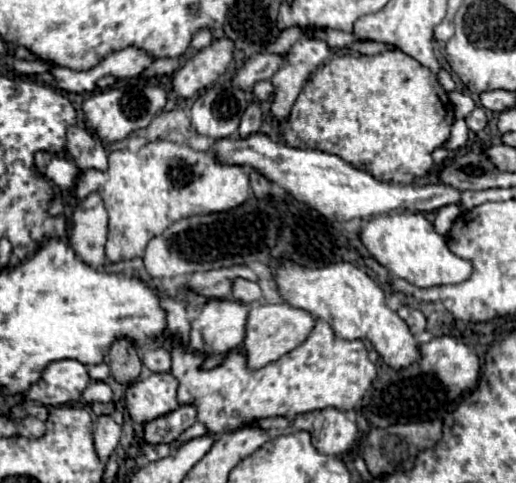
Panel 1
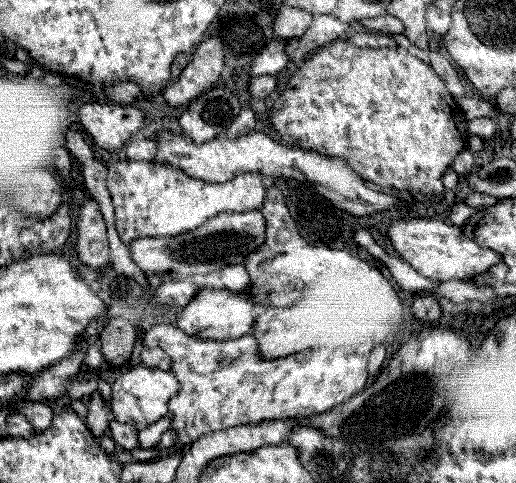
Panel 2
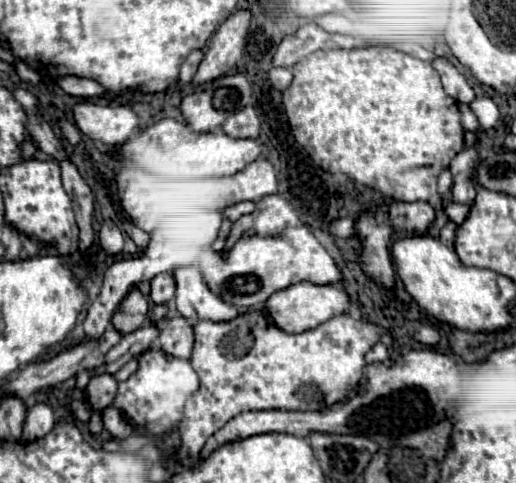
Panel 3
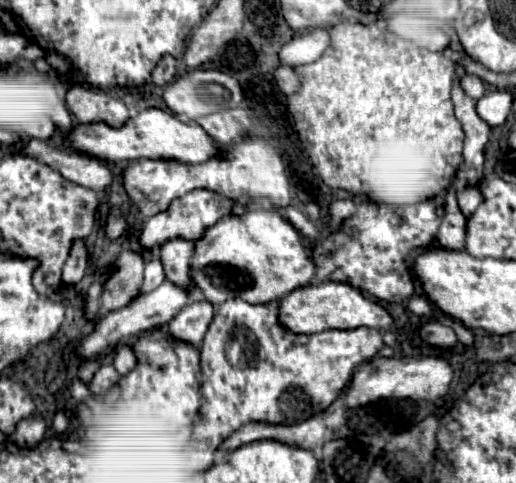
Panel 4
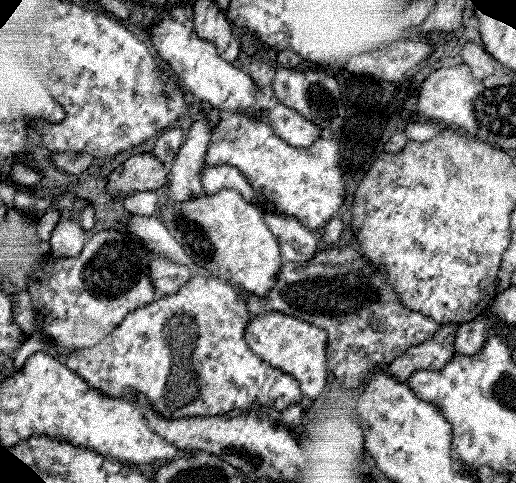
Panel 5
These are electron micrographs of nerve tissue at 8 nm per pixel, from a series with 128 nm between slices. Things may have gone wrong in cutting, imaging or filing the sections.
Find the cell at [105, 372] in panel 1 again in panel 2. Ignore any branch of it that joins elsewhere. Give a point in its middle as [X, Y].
[95, 361]

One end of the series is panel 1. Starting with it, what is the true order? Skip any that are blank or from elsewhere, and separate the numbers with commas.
1, 2, 3, 4, 5

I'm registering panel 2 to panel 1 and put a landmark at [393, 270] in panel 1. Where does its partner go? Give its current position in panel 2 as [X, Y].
[403, 262]

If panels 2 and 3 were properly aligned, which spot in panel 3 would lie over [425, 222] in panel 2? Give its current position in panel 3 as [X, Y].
[412, 229]

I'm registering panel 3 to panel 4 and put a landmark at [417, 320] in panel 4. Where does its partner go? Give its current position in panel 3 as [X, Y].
[415, 323]

